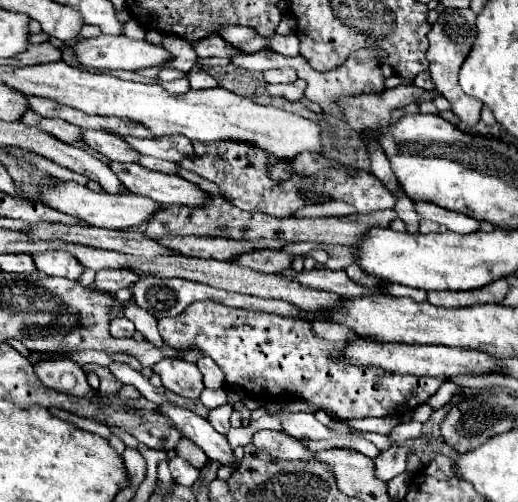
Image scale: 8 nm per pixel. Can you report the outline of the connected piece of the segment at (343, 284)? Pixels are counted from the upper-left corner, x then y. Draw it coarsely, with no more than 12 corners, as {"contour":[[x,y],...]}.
{"contour":[[344,270],[278,272],[308,288],[322,288],[340,296],[376,294],[380,288],[354,284]]}

